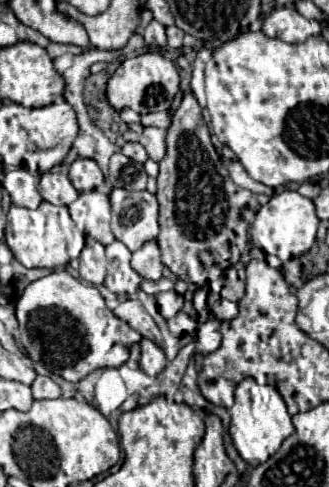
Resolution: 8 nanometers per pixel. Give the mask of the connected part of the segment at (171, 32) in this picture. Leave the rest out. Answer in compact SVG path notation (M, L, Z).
M169 26L167 28L167 46L181 48L181 42L183 42L183 32L177 30L177 26Z

